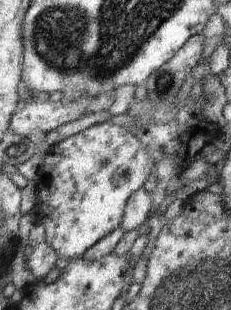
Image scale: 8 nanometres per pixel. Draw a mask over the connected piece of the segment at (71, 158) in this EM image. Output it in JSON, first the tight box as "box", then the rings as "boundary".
{"box":[33,122,154,261],"boundary":[[[113,122],[94,124],[52,145],[46,151],[35,176],[36,205],[33,221],[44,227],[44,241],[57,252],[62,261],[82,256],[120,226],[127,200],[135,191],[143,188],[154,164],[146,145],[127,128]]]}

